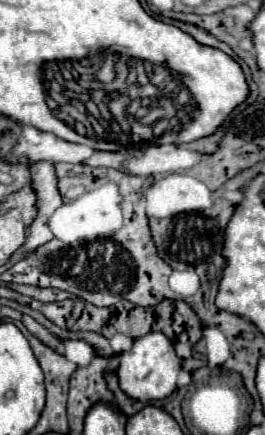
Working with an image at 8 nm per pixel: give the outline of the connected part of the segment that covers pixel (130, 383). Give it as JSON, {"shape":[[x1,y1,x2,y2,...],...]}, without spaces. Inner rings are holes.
{"shape":[[150,332,148,336,136,338,132,350,120,354,120,366,116,370,120,390,132,400,150,402,164,400,176,390,178,374,182,370,182,360,176,356,172,342,162,332]]}

